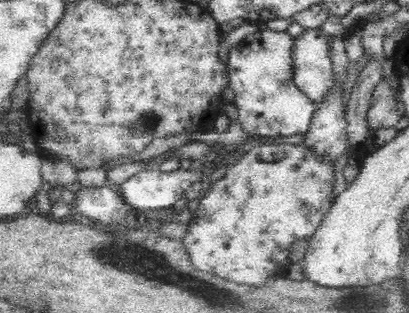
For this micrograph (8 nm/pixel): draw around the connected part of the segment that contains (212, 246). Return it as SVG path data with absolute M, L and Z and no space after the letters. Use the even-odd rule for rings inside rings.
M260 144L252 147L228 173L202 193L182 242L186 244L190 260L202 271L224 277L228 281L260 285L276 271L290 263L289 249L298 240L311 236L330 209L333 194L334 167L320 163L303 144Z

